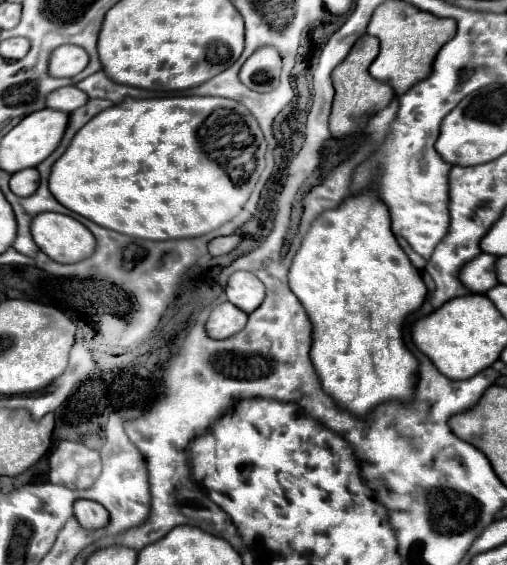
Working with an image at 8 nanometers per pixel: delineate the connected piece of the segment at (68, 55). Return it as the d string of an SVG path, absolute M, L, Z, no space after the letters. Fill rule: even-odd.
M66 44L52 52L48 72L54 78L74 78L88 66L88 62L90 62L90 58L84 48Z

